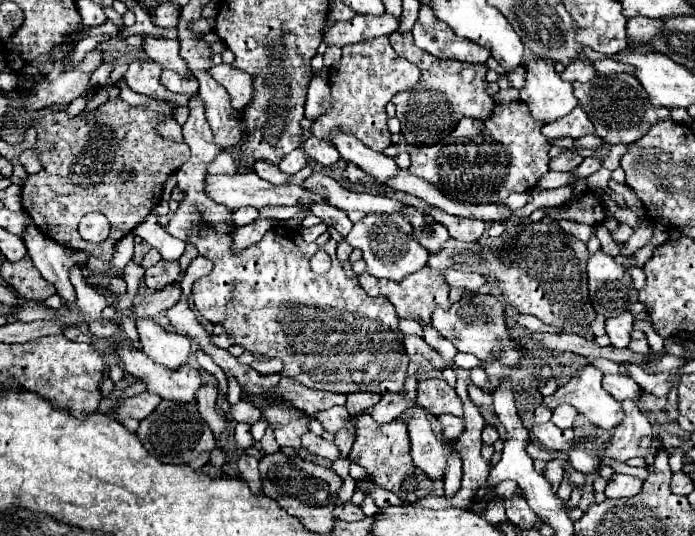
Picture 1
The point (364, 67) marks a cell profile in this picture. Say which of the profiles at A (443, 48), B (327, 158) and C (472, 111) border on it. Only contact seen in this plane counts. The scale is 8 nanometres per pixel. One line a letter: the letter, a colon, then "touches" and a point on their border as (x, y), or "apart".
A: apart
B: touches (322, 139)
C: touches (409, 62)

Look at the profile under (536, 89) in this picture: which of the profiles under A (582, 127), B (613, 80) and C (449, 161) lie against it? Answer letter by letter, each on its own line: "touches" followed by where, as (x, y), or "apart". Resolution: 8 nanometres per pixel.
A: touches (560, 117)
B: touches (573, 94)
C: touches (530, 111)

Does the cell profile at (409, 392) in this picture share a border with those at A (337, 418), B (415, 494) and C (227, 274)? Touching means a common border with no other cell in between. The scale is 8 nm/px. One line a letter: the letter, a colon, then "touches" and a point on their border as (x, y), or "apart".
A: apart
B: touches (380, 422)
C: touches (397, 391)

